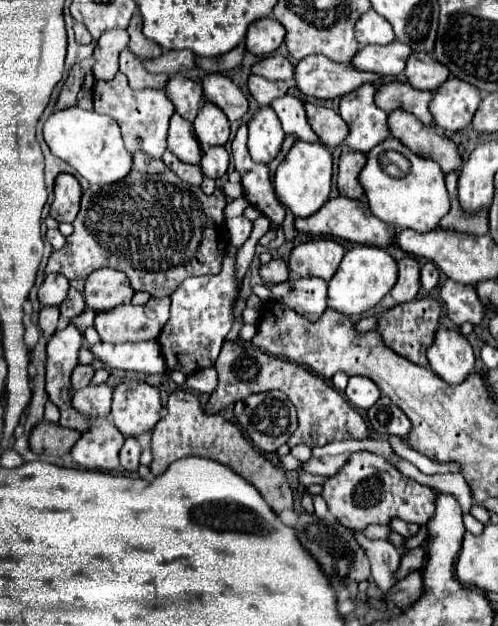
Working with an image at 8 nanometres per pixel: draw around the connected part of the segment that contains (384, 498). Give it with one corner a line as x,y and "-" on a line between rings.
358,451
352,453
348,463
330,479
326,479
322,489
322,499
328,505
328,511
348,529
362,531
364,527
378,523
388,525
390,519
400,517
408,523
424,525
434,515
434,501
438,497
438,489
424,487
414,479
402,475
390,461
382,455

